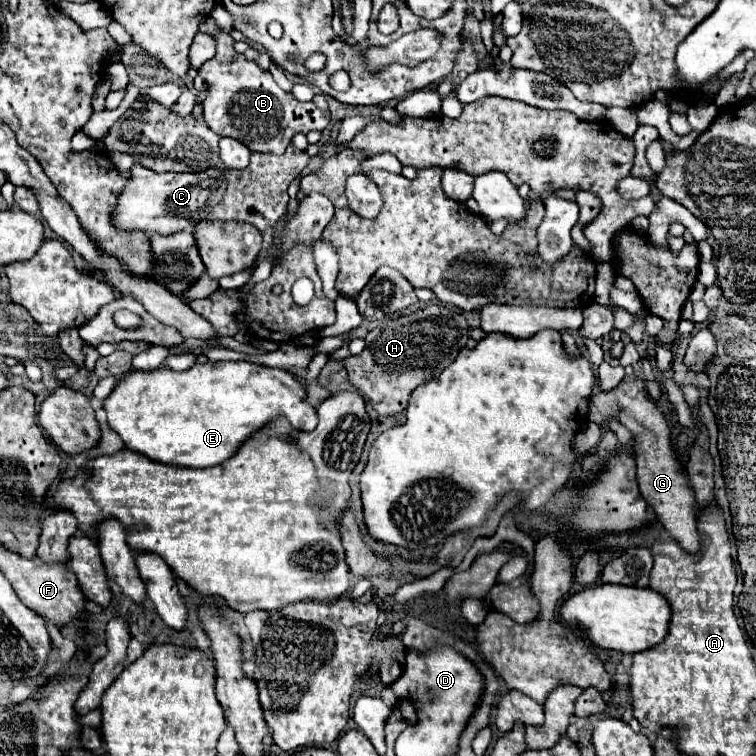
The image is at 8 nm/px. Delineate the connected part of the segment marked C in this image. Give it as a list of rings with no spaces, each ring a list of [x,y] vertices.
[[[133,165],[129,183],[119,197],[119,205],[113,211],[113,225],[123,231],[141,229],[145,233],[171,235],[183,229],[191,229],[193,223],[207,219],[213,207],[223,199],[227,179],[219,169],[207,169],[199,173],[153,173],[145,167]]]

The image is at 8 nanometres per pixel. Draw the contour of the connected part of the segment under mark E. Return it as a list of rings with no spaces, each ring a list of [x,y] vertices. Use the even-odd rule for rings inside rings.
[[[219,361],[219,363],[195,363],[191,369],[179,373],[173,371],[169,367],[161,367],[161,369],[153,369],[153,371],[131,371],[127,375],[121,377],[121,381],[115,385],[115,389],[111,391],[111,395],[105,399],[103,409],[107,411],[107,423],[109,427],[123,439],[125,447],[145,455],[147,459],[155,461],[155,463],[165,463],[165,465],[175,465],[175,467],[189,467],[189,469],[205,469],[205,467],[213,467],[215,463],[223,463],[225,459],[229,459],[229,455],[233,455],[233,451],[237,451],[237,445],[241,445],[253,431],[257,431],[257,427],[263,427],[269,419],[275,419],[279,415],[287,417],[289,423],[299,429],[299,431],[313,431],[313,427],[317,427],[317,411],[305,401],[305,387],[301,383],[301,379],[297,379],[293,373],[285,371],[285,369],[271,369],[271,367],[263,367],[257,363],[247,363],[247,361]]]

